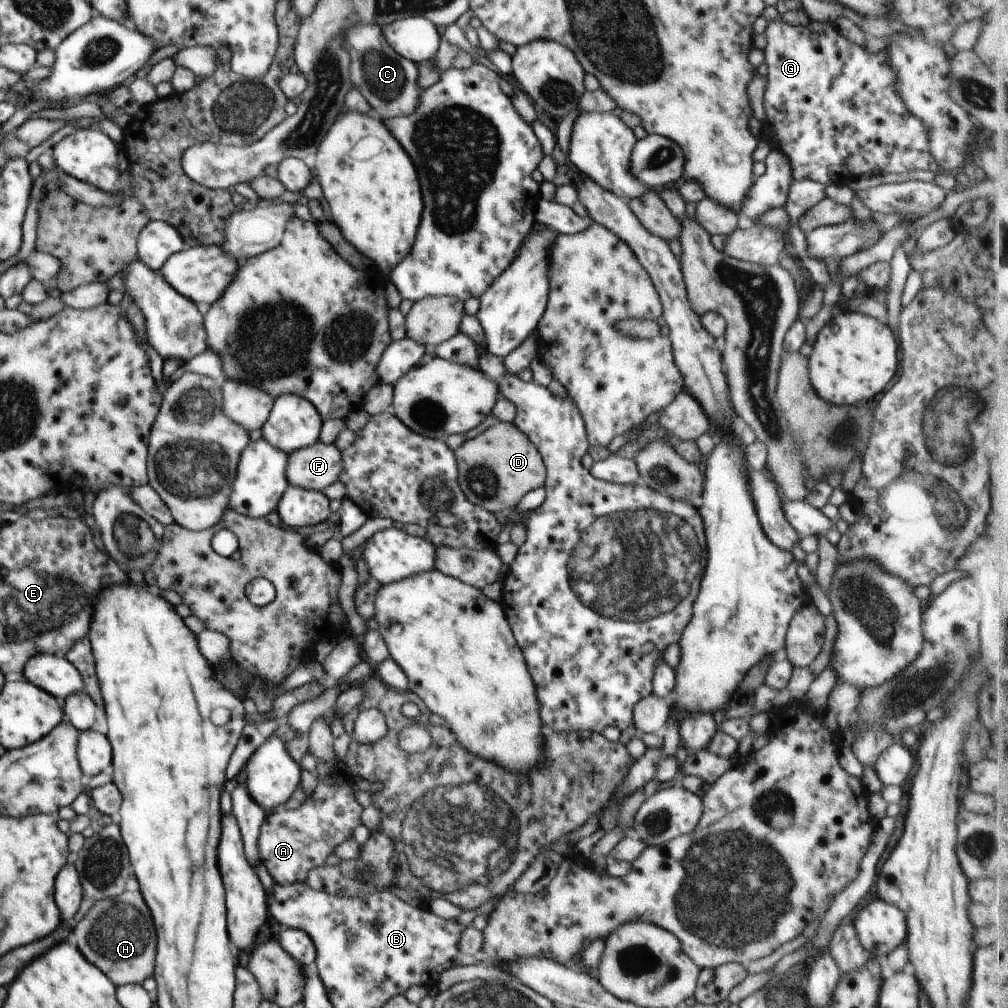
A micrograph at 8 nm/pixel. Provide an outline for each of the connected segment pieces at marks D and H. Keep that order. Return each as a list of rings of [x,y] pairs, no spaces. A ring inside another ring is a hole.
[[[497,421],[455,451],[457,482],[466,498],[475,505],[499,515],[514,509],[530,490],[545,486],[547,470],[534,443],[514,424]]]
[[[126,892],[116,899],[96,901],[85,918],[73,924],[72,928],[78,950],[116,986],[142,984],[154,974],[156,934],[152,928],[150,910],[140,892]]]

